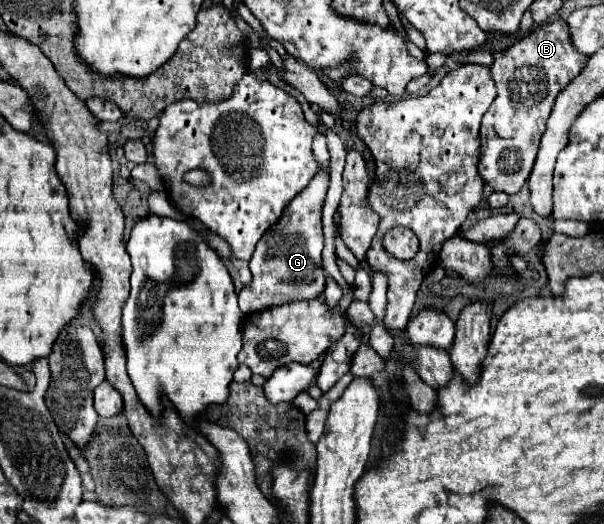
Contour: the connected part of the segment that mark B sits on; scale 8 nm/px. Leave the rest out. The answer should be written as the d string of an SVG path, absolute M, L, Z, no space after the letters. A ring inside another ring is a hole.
M564 19L544 23L526 33L504 51L494 51L492 77L498 87L498 97L484 113L480 127L480 163L482 179L494 189L504 193L518 193L526 183L540 137L546 129L548 113L558 93L584 69L588 57L574 49L570 27Z

